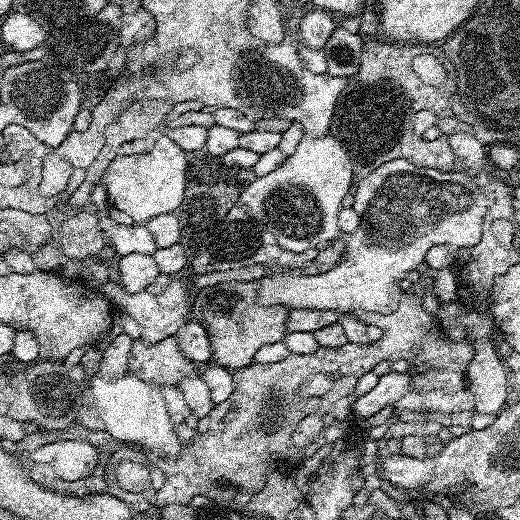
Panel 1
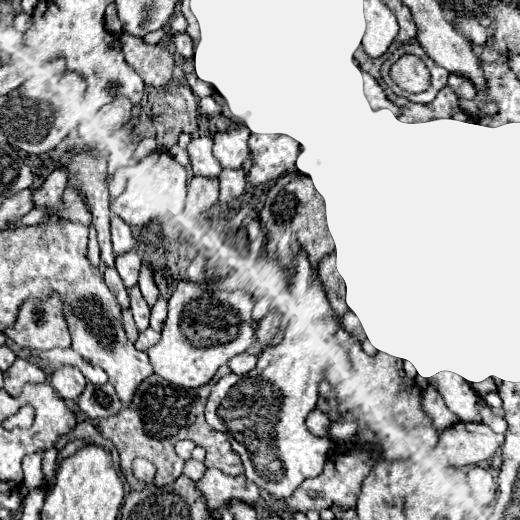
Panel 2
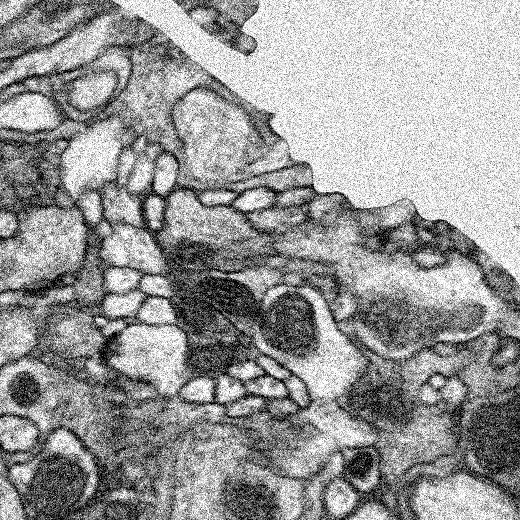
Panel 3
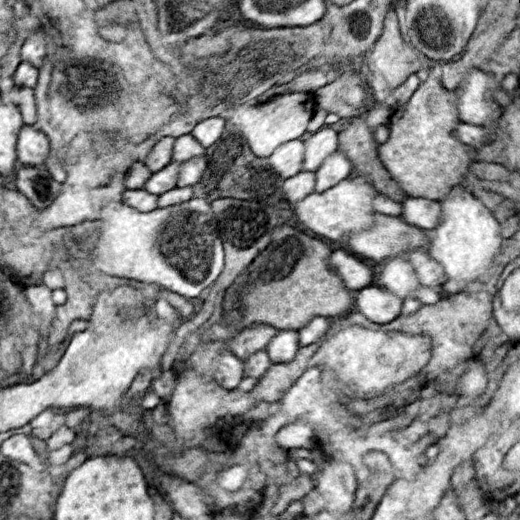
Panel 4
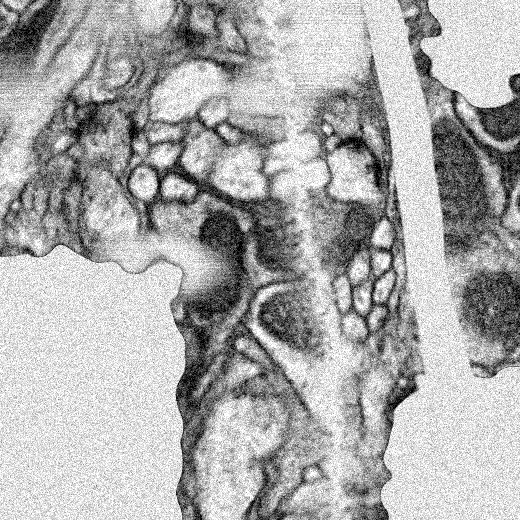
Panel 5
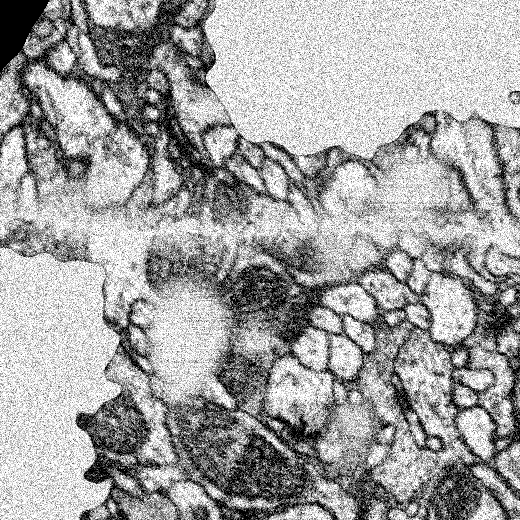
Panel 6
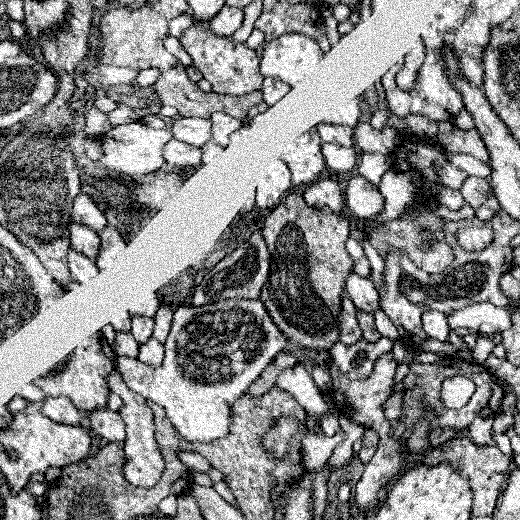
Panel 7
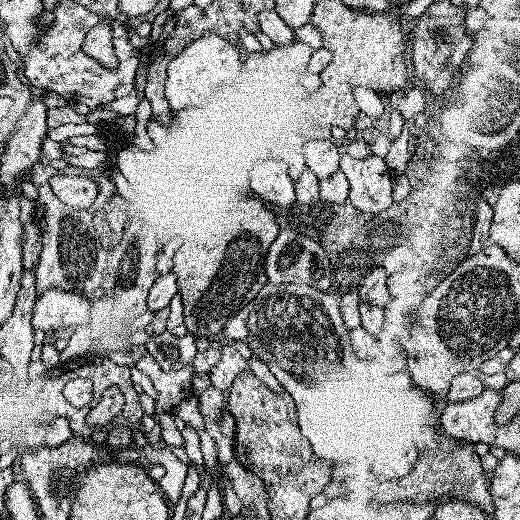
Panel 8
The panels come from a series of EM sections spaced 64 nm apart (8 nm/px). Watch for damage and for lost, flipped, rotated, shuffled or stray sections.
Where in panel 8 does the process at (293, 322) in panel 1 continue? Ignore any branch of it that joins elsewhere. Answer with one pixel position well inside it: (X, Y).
(175, 324)

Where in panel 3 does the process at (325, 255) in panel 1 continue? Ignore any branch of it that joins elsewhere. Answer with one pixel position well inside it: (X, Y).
(326, 284)

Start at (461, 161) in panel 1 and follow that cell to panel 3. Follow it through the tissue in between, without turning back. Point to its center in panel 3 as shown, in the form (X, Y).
(482, 380)

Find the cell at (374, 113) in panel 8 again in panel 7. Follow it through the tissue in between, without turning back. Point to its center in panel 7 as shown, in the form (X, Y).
(146, 77)

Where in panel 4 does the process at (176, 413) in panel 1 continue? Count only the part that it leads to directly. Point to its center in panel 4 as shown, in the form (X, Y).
(431, 274)

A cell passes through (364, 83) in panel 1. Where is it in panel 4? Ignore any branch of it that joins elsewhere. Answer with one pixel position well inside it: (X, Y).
(25, 250)

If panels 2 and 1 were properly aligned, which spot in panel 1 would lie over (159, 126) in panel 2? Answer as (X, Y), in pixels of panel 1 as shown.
(87, 210)

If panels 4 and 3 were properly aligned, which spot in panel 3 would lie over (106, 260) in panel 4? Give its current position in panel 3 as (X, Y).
(366, 376)

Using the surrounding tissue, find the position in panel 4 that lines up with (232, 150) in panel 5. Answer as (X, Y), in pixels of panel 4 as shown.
(358, 207)

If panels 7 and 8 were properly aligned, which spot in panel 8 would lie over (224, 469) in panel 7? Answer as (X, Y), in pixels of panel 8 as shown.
(314, 479)

